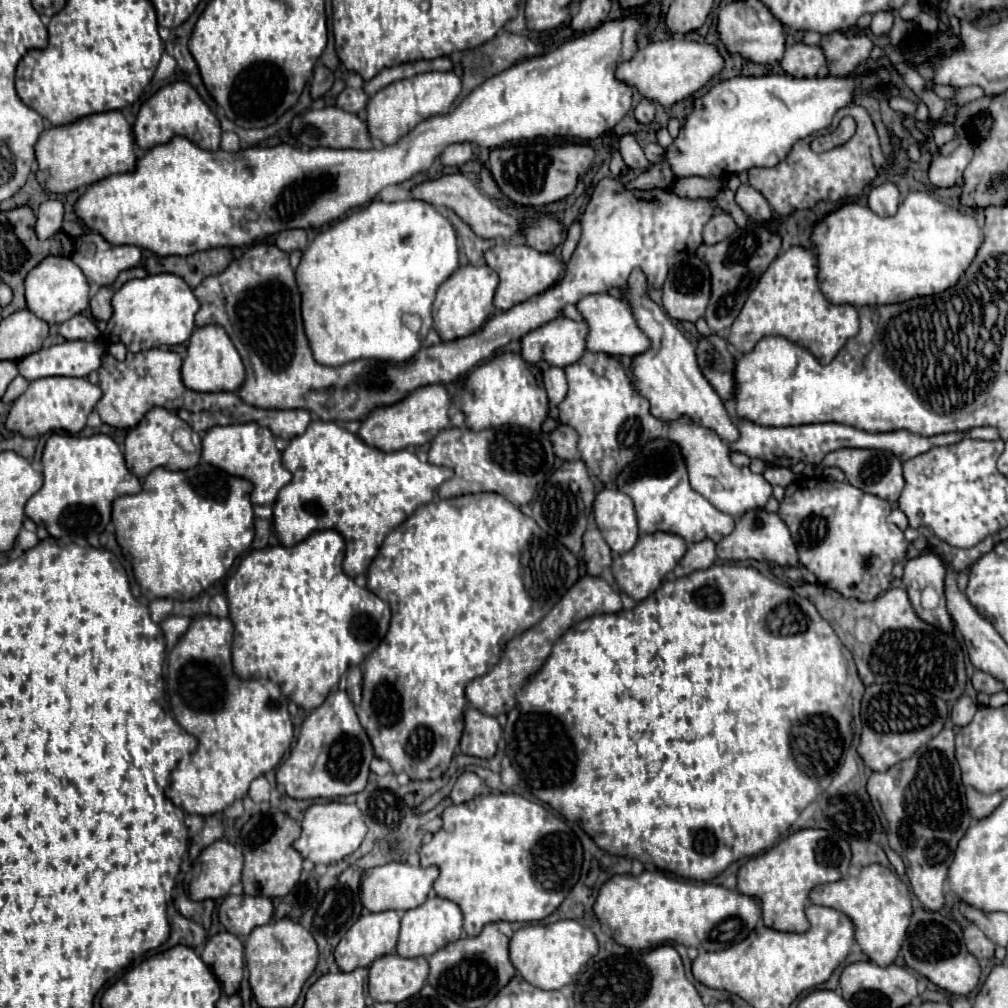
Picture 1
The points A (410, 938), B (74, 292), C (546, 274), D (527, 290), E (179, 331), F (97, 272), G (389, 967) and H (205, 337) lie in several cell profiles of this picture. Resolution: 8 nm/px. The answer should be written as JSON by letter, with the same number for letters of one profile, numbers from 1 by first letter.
{"A":1,"B":2,"C":3,"D":3,"E":4,"F":5,"G":6,"H":7}

